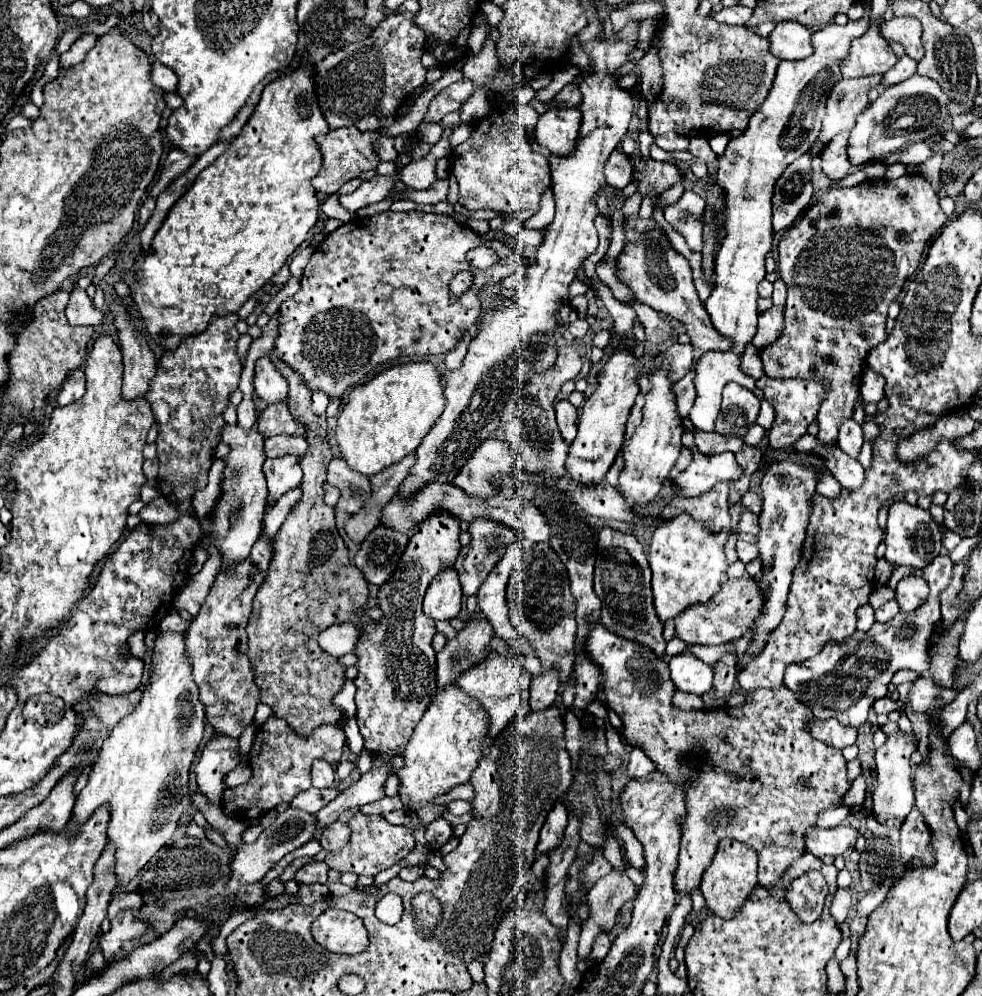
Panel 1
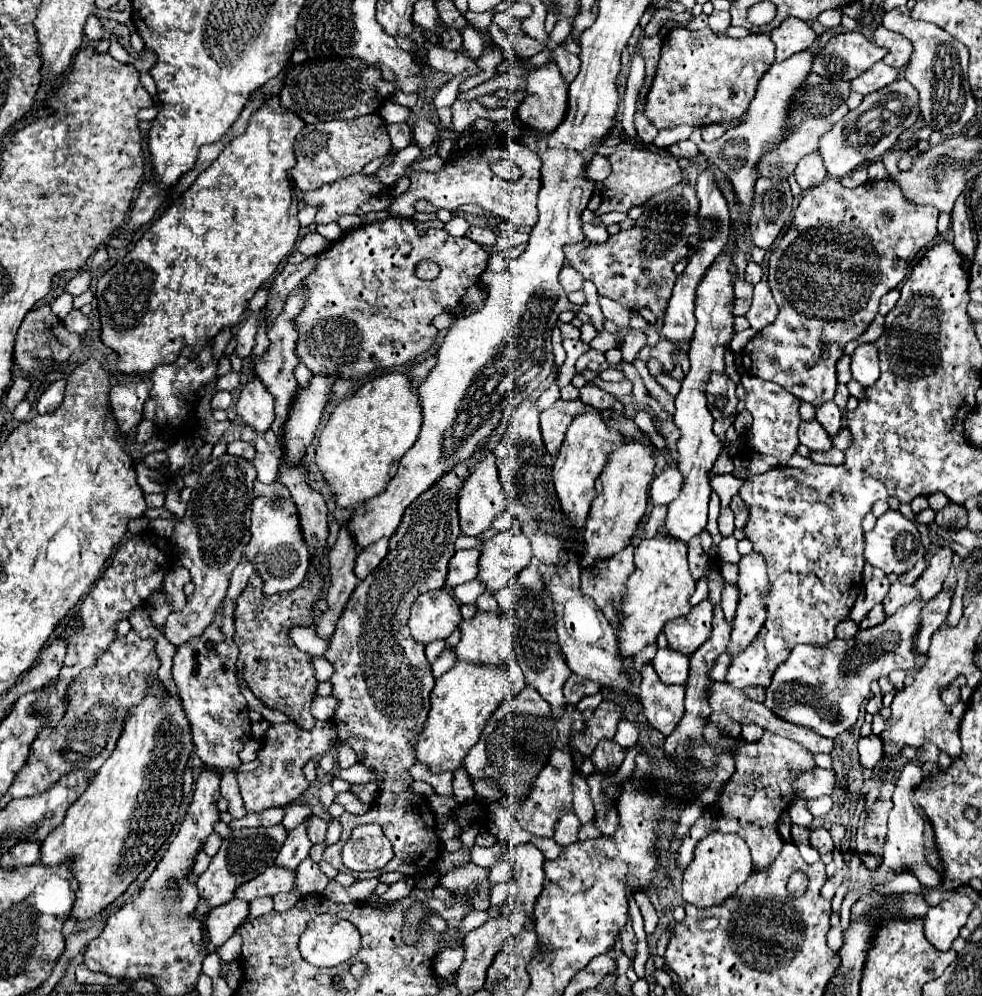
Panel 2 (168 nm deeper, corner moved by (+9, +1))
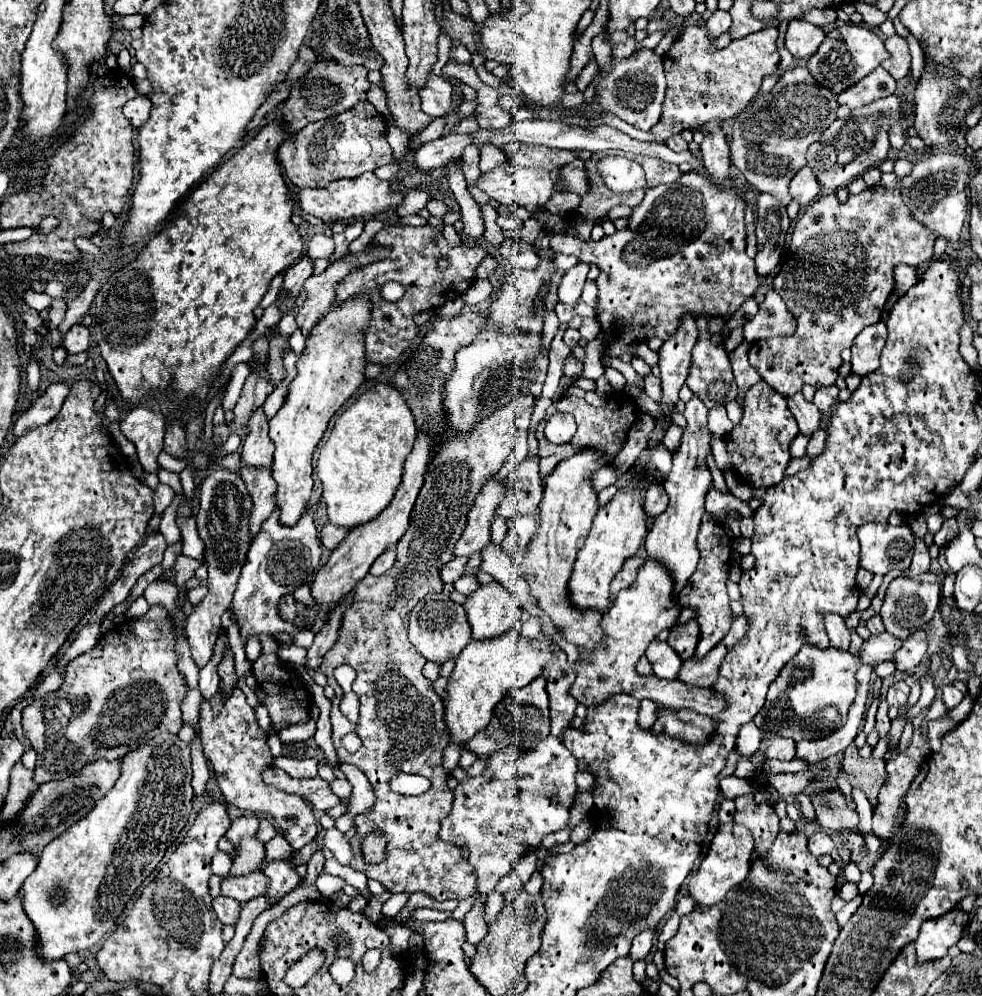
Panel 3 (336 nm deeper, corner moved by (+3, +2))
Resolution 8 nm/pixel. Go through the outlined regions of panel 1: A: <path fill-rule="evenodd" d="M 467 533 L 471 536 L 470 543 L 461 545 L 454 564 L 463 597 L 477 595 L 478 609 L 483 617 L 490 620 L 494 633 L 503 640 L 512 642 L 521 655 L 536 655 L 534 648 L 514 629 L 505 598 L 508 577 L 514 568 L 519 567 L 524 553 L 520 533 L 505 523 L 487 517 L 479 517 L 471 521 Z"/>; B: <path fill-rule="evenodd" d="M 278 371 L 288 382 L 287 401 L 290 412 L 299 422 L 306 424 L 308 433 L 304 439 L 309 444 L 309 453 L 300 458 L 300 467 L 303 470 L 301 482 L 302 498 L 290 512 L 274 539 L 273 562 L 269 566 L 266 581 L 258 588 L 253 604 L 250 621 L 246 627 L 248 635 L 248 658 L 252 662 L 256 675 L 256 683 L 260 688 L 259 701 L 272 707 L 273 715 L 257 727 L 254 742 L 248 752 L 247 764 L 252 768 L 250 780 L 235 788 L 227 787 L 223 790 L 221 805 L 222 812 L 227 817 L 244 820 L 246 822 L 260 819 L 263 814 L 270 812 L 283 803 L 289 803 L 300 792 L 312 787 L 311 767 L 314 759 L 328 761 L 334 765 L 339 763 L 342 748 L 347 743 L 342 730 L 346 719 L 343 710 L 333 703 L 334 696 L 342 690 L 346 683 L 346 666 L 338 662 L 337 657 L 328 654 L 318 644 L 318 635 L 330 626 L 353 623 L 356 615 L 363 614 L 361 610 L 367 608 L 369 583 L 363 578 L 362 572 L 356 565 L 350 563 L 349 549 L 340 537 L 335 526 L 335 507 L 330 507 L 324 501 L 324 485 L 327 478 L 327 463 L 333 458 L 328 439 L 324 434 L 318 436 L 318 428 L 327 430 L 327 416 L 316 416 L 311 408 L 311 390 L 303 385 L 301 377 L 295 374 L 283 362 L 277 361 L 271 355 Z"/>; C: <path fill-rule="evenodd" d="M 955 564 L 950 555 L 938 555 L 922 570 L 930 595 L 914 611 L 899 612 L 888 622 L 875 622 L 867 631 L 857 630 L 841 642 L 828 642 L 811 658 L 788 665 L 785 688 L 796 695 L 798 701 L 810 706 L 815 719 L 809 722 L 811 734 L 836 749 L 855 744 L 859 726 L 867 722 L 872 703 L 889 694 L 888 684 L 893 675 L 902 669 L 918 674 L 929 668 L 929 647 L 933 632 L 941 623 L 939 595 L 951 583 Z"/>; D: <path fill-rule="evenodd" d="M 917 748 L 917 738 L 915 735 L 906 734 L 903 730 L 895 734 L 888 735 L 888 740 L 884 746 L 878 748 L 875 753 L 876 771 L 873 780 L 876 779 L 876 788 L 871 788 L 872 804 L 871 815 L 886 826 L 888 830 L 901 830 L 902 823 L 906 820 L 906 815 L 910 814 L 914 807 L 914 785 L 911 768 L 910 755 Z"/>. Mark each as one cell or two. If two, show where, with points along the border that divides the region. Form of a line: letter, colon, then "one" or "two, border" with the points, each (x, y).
A: two, border (520, 539), (516, 540), (505, 550), (501, 558), (479, 585), (477, 594)
B: two, border (273, 715), (281, 717), (298, 736), (307, 736), (322, 723), (337, 725), (341, 728)
C: two, border (815, 719), (835, 717), (844, 725), (858, 727)
D: one

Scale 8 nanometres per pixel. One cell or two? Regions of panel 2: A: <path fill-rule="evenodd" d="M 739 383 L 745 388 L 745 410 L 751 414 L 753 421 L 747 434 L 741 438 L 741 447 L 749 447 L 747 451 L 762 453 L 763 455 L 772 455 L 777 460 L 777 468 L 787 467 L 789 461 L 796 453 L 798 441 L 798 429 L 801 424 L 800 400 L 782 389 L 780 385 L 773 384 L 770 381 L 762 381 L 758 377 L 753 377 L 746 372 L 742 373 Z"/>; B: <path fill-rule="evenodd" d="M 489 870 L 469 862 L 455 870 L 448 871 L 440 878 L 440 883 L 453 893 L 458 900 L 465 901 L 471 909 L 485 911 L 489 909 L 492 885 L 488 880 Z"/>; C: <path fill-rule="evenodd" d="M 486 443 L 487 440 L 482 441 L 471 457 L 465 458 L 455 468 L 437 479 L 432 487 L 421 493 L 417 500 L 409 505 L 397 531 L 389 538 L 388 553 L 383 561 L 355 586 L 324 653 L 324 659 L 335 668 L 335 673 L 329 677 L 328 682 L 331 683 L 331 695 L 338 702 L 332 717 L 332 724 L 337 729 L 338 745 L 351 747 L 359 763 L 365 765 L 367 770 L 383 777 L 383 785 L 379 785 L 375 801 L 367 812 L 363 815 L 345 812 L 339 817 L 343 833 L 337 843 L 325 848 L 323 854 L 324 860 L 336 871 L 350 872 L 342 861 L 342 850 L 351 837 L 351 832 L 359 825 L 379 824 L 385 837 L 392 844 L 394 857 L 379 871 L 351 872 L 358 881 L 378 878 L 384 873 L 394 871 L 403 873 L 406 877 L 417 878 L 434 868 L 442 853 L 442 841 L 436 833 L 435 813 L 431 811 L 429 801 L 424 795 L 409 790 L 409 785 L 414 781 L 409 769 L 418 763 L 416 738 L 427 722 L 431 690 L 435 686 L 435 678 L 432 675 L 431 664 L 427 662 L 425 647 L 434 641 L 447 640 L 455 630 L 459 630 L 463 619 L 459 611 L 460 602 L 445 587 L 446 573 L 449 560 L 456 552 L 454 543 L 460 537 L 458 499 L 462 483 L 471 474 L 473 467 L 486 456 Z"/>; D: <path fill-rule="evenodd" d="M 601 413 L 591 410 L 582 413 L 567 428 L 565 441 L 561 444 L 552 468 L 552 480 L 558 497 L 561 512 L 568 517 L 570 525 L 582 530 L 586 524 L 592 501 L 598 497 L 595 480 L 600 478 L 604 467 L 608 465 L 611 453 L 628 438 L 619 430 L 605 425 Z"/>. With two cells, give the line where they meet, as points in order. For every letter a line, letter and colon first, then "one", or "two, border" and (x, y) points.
A: one
B: one
C: two, border (444, 587), (423, 592), (410, 605), (406, 620), (409, 634), (426, 645)
D: one

